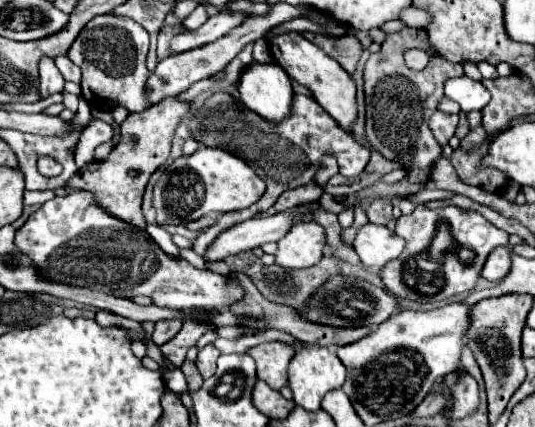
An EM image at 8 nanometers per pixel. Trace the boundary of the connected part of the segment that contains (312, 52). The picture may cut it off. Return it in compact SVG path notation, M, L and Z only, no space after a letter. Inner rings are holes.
M268 33L266 41L268 41L268 49L272 53L272 59L294 81L298 81L300 85L310 89L314 99L338 121L338 125L342 129L350 131L352 123L356 121L356 85L354 85L352 77L338 65L338 61L334 61L326 53L322 53L322 49L318 49L314 43L304 39L300 33L282 33L280 37L270 37L270 33ZM286 49L292 49L292 51L286 53Z

